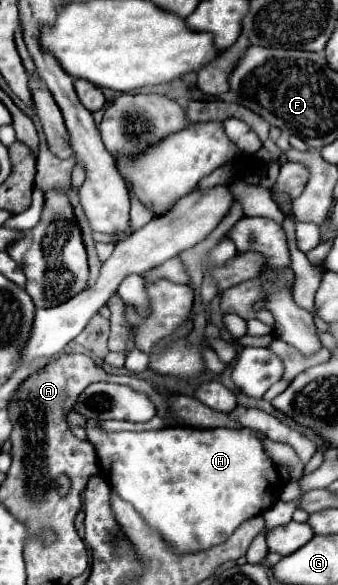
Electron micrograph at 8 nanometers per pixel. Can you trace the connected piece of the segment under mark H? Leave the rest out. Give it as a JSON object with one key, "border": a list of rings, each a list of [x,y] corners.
{"border":[[[95,420],[85,424],[87,440],[95,446],[103,474],[111,490],[125,502],[133,504],[137,514],[161,534],[175,554],[209,550],[209,546],[223,544],[247,519],[270,508],[283,490],[279,470],[267,454],[263,442],[265,434],[257,430],[201,430],[189,426],[167,426],[153,432],[101,432]]]}

